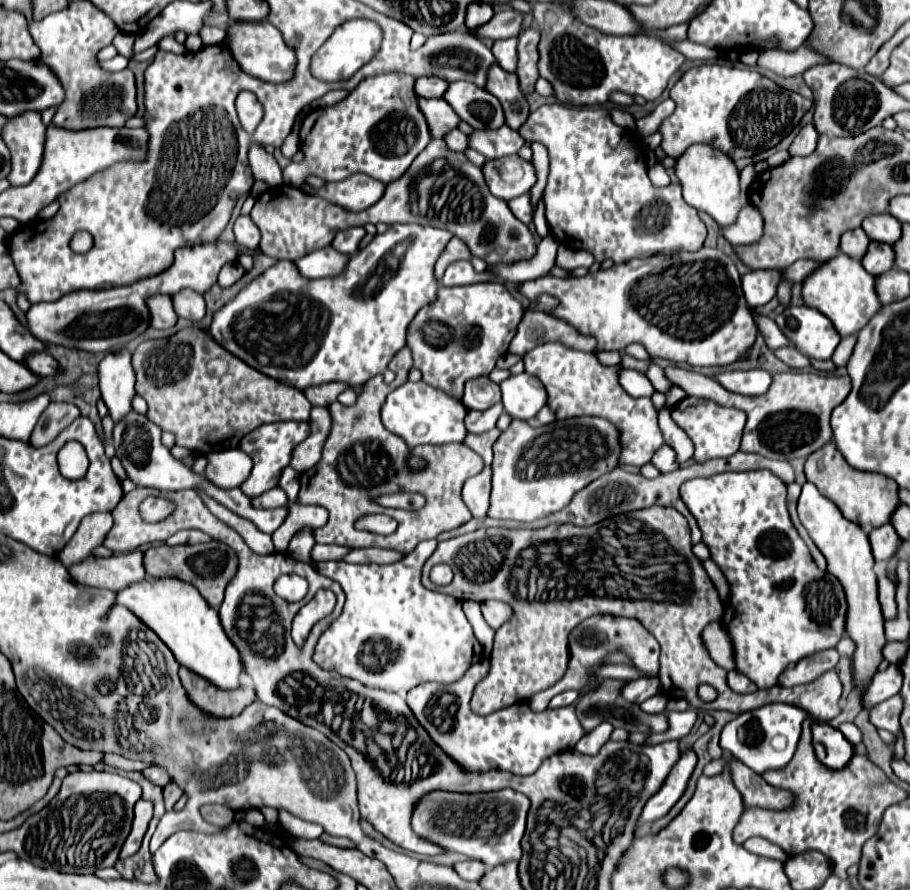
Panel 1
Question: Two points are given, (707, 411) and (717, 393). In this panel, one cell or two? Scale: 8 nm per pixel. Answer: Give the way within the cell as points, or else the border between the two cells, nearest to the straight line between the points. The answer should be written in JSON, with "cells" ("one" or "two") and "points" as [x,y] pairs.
{"cells":"two","points":[[687,396],[712,400],[719,406],[736,408],[745,412],[746,426],[742,435],[740,451]]}

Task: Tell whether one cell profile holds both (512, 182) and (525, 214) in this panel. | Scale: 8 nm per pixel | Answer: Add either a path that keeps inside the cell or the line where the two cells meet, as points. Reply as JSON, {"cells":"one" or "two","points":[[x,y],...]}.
{"cells":"two","points":[[507,202],[509,202],[509,200],[513,200],[513,198],[518,198],[519,196],[530,195]]}

